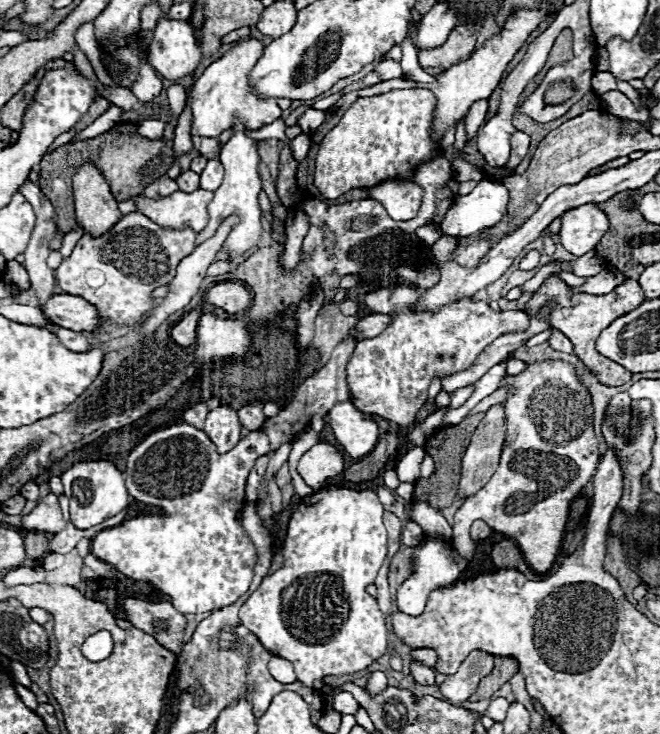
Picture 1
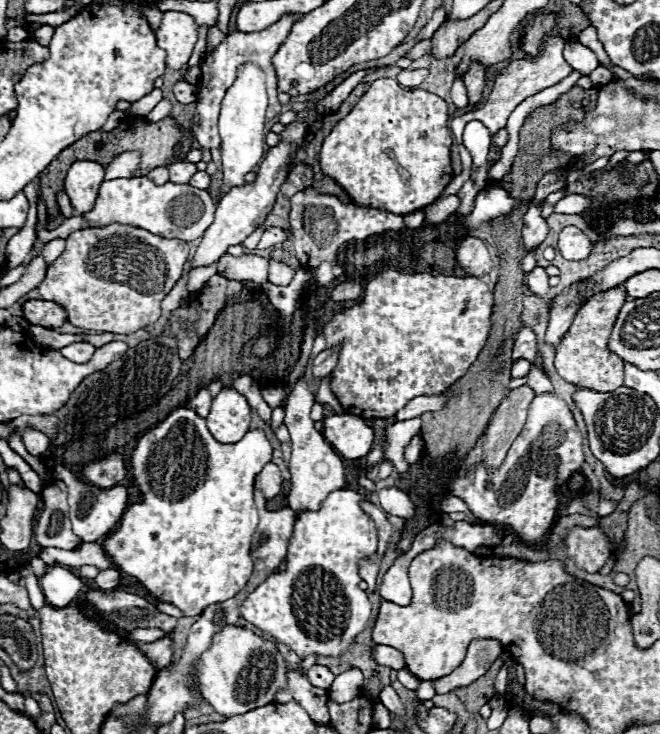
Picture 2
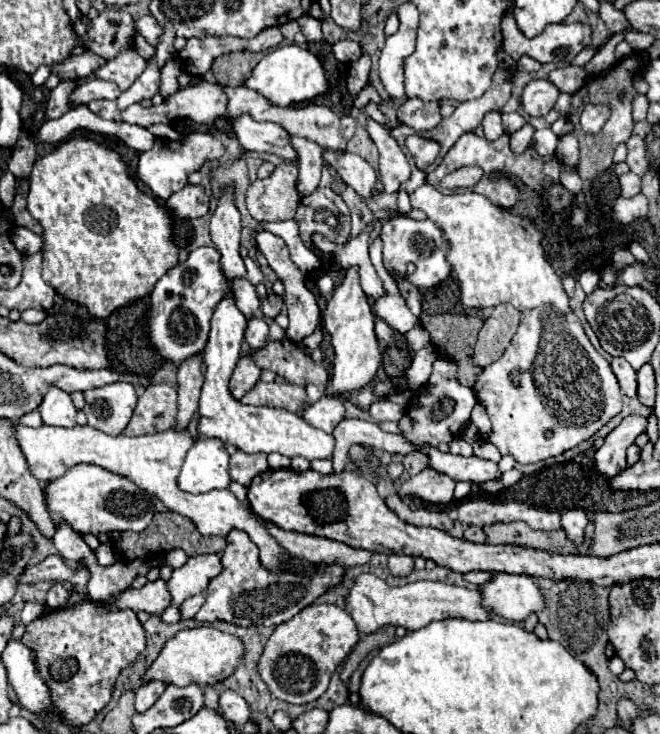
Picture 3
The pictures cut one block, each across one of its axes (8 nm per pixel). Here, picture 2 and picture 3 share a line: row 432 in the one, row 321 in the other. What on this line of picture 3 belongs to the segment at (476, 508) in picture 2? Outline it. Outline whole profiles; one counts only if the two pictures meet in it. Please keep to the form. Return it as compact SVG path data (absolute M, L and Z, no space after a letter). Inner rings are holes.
M424 184L410 196L410 202L412 208L426 212L428 218L438 224L442 232L446 232L446 240L450 244L448 264L452 266L452 272L460 284L460 298L465 308L482 310L510 303L520 310L520 326L510 346L500 360L482 370L474 386L474 394L486 408L492 422L492 434L488 440L500 450L502 456L510 454L520 464L534 464L560 456L596 434L622 410L622 392L610 362L596 352L582 328L582 322L572 312L568 296L562 288L562 280L546 258L542 232L530 220L492 204L486 196L476 192L446 196L434 186Z

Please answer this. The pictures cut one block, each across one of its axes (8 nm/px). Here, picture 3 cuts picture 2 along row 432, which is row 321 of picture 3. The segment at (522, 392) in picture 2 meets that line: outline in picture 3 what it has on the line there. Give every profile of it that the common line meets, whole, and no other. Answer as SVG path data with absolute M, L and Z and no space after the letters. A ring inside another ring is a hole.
M500 304L494 308L492 316L484 322L478 342L474 346L474 364L480 368L496 362L508 348L516 328L520 324L520 312L510 304Z

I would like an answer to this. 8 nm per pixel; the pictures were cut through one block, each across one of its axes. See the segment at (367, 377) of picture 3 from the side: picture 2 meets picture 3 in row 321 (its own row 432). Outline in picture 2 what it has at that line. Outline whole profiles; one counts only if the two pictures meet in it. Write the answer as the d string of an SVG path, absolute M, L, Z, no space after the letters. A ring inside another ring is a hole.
M336 414L324 420L324 438L344 458L362 458L372 450L374 430L358 416Z

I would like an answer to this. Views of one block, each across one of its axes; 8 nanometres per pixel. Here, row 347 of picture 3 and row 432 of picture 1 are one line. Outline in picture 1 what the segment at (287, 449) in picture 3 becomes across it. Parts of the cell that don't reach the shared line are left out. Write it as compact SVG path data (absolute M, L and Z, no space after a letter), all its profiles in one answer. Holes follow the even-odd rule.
M218 406L208 412L204 432L210 436L210 440L216 444L218 452L232 450L242 432L242 424L238 420L238 410L230 406Z

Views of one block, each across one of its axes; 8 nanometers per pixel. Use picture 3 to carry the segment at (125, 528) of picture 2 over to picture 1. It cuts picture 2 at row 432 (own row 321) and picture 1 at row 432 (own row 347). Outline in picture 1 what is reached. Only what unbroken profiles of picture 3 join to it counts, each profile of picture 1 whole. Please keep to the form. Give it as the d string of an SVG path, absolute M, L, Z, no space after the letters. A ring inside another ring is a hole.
M186 422L172 424L164 430L148 434L130 452L124 478L130 496L140 502L160 506L162 514L156 522L124 520L116 528L106 528L98 532L92 542L92 552L100 560L112 564L124 576L154 584L162 594L172 598L174 608L182 614L202 614L234 604L242 594L248 592L258 560L256 548L250 542L246 530L242 528L242 510L246 506L246 478L254 468L256 460L268 452L270 442L262 430L252 430L232 448L232 452L226 454L218 454L210 438L202 430Z

